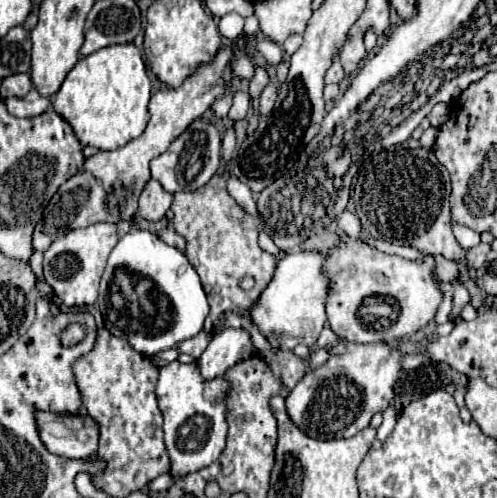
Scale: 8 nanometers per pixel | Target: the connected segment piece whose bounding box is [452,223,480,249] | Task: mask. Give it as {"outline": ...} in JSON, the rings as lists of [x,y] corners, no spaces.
{"outline":[[[452,223],[452,231],[454,231],[458,243],[460,243],[462,247],[466,247],[466,249],[476,247],[476,245],[480,243],[480,235],[474,233],[474,231],[470,231],[470,229],[466,229],[466,227],[462,227],[462,225],[454,225],[454,223]]]}

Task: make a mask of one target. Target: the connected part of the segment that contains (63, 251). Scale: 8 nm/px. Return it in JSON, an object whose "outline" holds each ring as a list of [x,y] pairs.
{"outline":[[[94,223],[82,229],[72,229],[56,239],[44,253],[44,277],[54,293],[68,307],[94,305],[98,299],[98,283],[106,267],[110,249],[118,243],[116,223]]]}

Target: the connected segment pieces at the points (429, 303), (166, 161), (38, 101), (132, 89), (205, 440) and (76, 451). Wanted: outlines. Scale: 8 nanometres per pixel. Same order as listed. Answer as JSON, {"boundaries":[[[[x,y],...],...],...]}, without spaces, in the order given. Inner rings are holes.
{"boundaries":[[[[342,233],[340,247],[328,251],[326,273],[332,279],[326,303],[328,325],[338,337],[356,343],[404,339],[426,327],[442,301],[432,257],[408,261],[398,255],[386,255],[376,247],[350,239],[346,233]]],[[[194,121],[172,145],[168,147],[166,153],[158,155],[152,161],[152,177],[168,191],[196,191],[204,187],[210,177],[218,171],[220,167],[220,133],[212,123],[206,121]],[[204,131],[204,133],[202,133]],[[214,147],[214,149],[212,149]]],[[[32,89],[26,97],[8,97],[4,99],[4,105],[10,115],[14,117],[36,117],[46,111],[50,105],[50,99],[40,97],[36,89]]],[[[134,43],[110,45],[82,57],[66,75],[60,91],[52,97],[54,111],[64,117],[82,145],[102,151],[120,149],[128,141],[140,137],[148,123],[150,79],[142,53]]],[[[180,361],[168,363],[160,369],[156,397],[164,415],[164,441],[170,455],[170,475],[180,479],[202,467],[214,463],[226,447],[226,405],[224,391],[228,383],[224,379],[204,381],[198,365],[184,365]]],[[[46,411],[36,413],[38,431],[46,449],[68,459],[88,459],[98,451],[100,429],[98,423],[86,415],[54,415]]]]}

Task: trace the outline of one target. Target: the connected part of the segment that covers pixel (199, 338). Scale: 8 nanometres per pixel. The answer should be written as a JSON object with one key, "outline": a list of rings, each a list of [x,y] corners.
{"outline":[[[198,333],[196,337],[192,337],[190,341],[184,341],[182,345],[178,345],[178,349],[182,351],[182,353],[188,353],[188,355],[192,355],[194,359],[198,359],[200,357],[200,353],[204,351],[204,347],[208,345],[208,337],[206,337],[206,333]]]}

